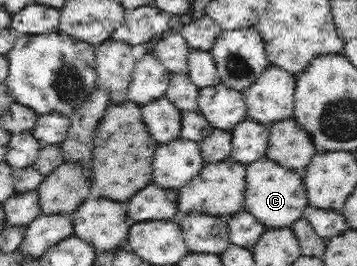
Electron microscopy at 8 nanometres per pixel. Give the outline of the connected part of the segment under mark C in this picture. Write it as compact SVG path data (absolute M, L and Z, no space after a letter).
M256 160L250 166L246 165L246 188L244 188L244 211L252 215L258 222L268 229L290 227L294 220L302 216L307 207L307 198L304 196L304 184L300 174L288 172L280 168L272 160Z

